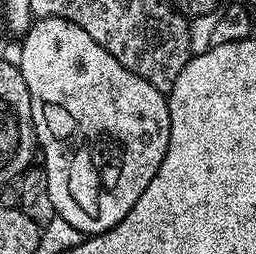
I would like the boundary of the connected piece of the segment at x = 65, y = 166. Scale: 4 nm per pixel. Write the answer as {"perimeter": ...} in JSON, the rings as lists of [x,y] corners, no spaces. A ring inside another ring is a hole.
{"perimeter":[[[43,16],[35,19],[20,41],[23,54],[21,54],[17,66],[22,71],[22,77],[28,86],[28,94],[32,102],[32,122],[34,123],[36,144],[40,149],[40,160],[48,178],[48,198],[52,198],[55,213],[62,216],[64,222],[72,222],[72,226],[76,226],[76,230],[80,230],[84,234],[106,232],[110,228],[114,228],[116,222],[120,222],[124,218],[124,214],[128,214],[128,210],[132,210],[132,206],[136,206],[136,198],[140,198],[140,194],[144,194],[148,182],[152,182],[156,170],[160,170],[160,162],[164,162],[164,154],[168,150],[170,141],[170,105],[167,97],[160,90],[156,90],[156,86],[152,86],[152,82],[148,82],[144,78],[132,74],[132,70],[120,66],[120,62],[116,62],[116,58],[112,58],[112,54],[108,54],[108,50],[104,50],[104,46],[100,46],[96,42],[96,38],[92,38],[85,30],[80,30],[80,26],[59,16]]]}

